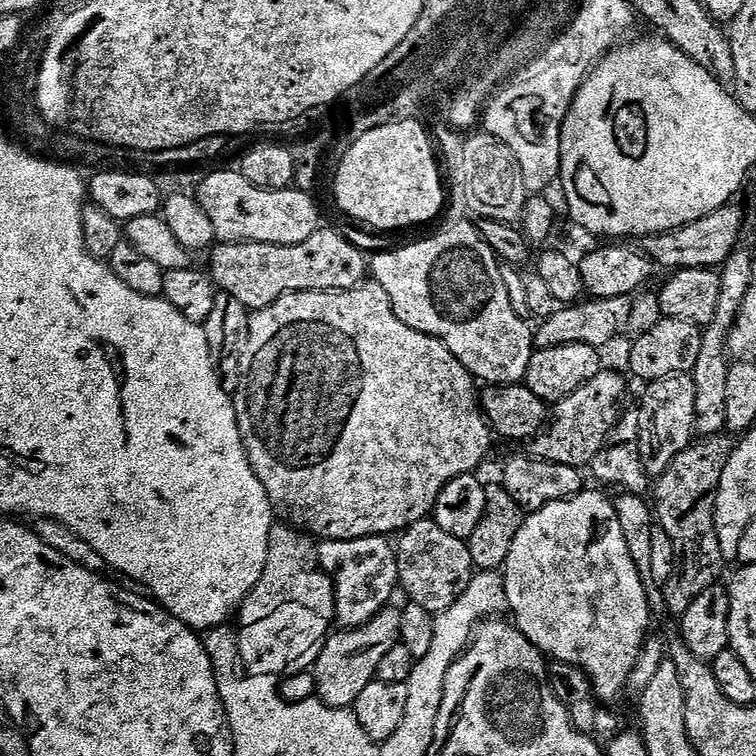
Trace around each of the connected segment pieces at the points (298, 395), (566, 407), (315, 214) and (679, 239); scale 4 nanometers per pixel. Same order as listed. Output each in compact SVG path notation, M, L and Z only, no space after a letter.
M365 282L359 284L356 288L348 288L345 292L288 292L270 306L253 311L248 322L248 337L238 357L238 363L240 365L240 377L238 378L238 386L234 393L236 417L238 418L238 430L242 434L244 449L248 455L248 460L252 464L254 474L260 479L262 486L266 490L268 501L272 503L273 513L281 521L291 524L294 528L303 530L317 541L353 540L354 538L366 538L367 536L399 534L414 522L429 519L432 514L432 507L442 490L442 486L446 486L446 482L450 482L467 472L475 473L477 471L476 467L487 458L488 451L492 448L494 433L487 418L484 417L484 412L480 408L480 394L477 381L466 370L466 366L462 366L462 362L458 362L458 358L454 358L454 354L450 354L450 350L446 350L446 346L442 341L433 336L422 334L410 326L406 326L406 322L402 322L402 318L398 318L398 314L394 314L392 303L390 302L390 294L386 294L386 290L382 290L382 286L375 282Z
M601 370L598 374L594 374L594 378L590 378L590 382L586 382L586 386L578 386L578 390L574 390L574 394L562 398L551 409L550 419L544 431L533 436L530 441L531 455L535 456L537 460L558 462L558 466L574 466L581 470L587 469L591 465L592 459L608 443L612 428L619 422L622 415L620 403L623 400L624 380L618 373Z
M232 170L232 172L208 172L205 175L204 181L200 186L198 199L200 201L200 209L206 214L206 218L210 222L210 226L214 226L214 234L217 241L226 244L245 244L246 242L258 242L259 244L273 244L274 246L294 246L298 242L306 242L306 238L310 238L310 234L314 234L317 228L321 227L322 220L320 220L320 212L316 209L316 204L304 192L299 192L299 187L293 186L290 188L283 188L282 190L262 190L258 186L254 186L250 182L246 182L246 178L239 170Z
M725 206L698 218L698 222L690 222L672 232L659 232L657 236L645 236L642 240L642 251L653 265L660 264L667 270L681 268L719 269L730 258L736 245L742 239L741 209Z

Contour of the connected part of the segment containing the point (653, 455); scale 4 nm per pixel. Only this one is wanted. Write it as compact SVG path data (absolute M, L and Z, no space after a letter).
M691 375L671 376L651 381L647 385L644 397L640 400L638 415L640 418L640 449L642 466L649 477L660 476L693 443L697 435L694 418L694 382Z

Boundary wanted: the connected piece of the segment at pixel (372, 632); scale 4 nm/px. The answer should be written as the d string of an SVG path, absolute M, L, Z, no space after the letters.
M387 606L370 622L356 628L335 631L324 641L312 667L317 699L331 708L353 707L358 695L376 679L378 662L390 646L400 642L400 608Z

